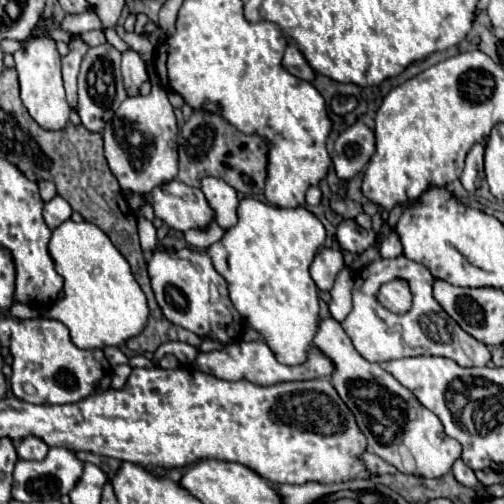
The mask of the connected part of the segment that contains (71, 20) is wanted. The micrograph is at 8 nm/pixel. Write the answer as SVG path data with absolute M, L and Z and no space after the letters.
M87 10L83 14L65 14L59 28L65 32L71 32L71 34L81 34L81 32L101 28L101 24L99 24L99 16L95 16L93 10Z

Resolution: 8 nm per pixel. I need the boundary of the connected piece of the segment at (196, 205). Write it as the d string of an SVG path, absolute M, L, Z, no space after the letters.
M179 180L155 188L151 192L151 204L155 208L155 216L179 232L207 230L215 220L215 212L207 204L203 192Z

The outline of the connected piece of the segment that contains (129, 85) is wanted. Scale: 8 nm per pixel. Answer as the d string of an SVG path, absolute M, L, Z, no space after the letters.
M133 50L123 54L123 64L121 64L121 72L123 72L123 82L125 82L125 90L127 96L139 96L139 88L143 82L149 80L147 70L145 70L145 62L141 60L141 56Z

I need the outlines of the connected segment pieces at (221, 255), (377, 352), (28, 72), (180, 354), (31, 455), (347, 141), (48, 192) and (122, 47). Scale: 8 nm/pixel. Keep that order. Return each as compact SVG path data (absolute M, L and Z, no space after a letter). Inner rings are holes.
M243 198L239 204L239 222L225 232L225 236L209 248L209 256L229 284L233 306L241 318L255 332L261 334L265 344L275 352L281 364L303 364L313 348L313 338L319 328L319 296L317 286L309 276L309 264L315 252L325 242L323 224L305 208L275 208L255 198Z
M405 256L385 260L377 258L367 264L354 280L352 289L353 308L349 316L341 322L343 330L351 338L355 350L369 362L387 362L405 356L445 356L455 360L459 366L487 366L491 360L489 348L463 332L455 320L439 306L433 298L433 282L435 278L431 272ZM403 278L409 282L413 292L413 306L405 314L393 314L379 304L377 290L383 282Z
M33 38L27 48L13 54L15 68L21 84L21 100L31 114L31 118L45 130L63 130L69 124L69 104L65 100L63 80L61 80L61 56L55 42L49 38Z
M171 342L171 344L165 344L165 346L161 346L157 352L155 352L155 364L157 364L157 360L161 358L161 356L165 356L165 354L175 354L181 362L185 362L185 364L191 364L193 362L193 358L197 356L197 350L193 348L193 346L189 346L189 344L181 344L181 342Z
M33 436L17 442L17 456L21 460L43 460L43 456L47 456L47 450L49 446Z
M355 122L343 130L331 150L331 162L341 180L349 180L359 174L375 152L375 134L363 124Z
M39 180L37 184L39 184L39 194L41 194L41 198L43 198L45 202L49 202L49 200L53 200L53 198L57 196L57 190L55 190L55 184L53 184L53 182Z
M114 28L103 30L103 32L106 36L107 42L114 46L121 53L130 49L130 47L118 36Z

